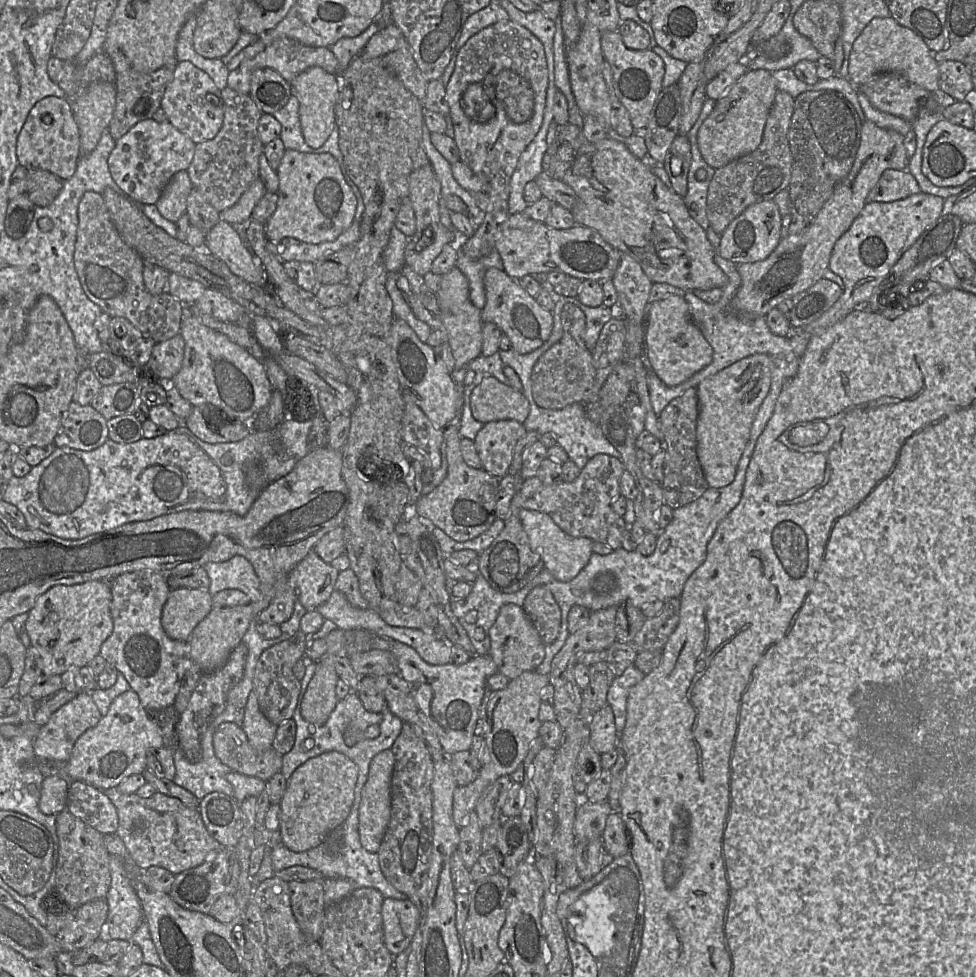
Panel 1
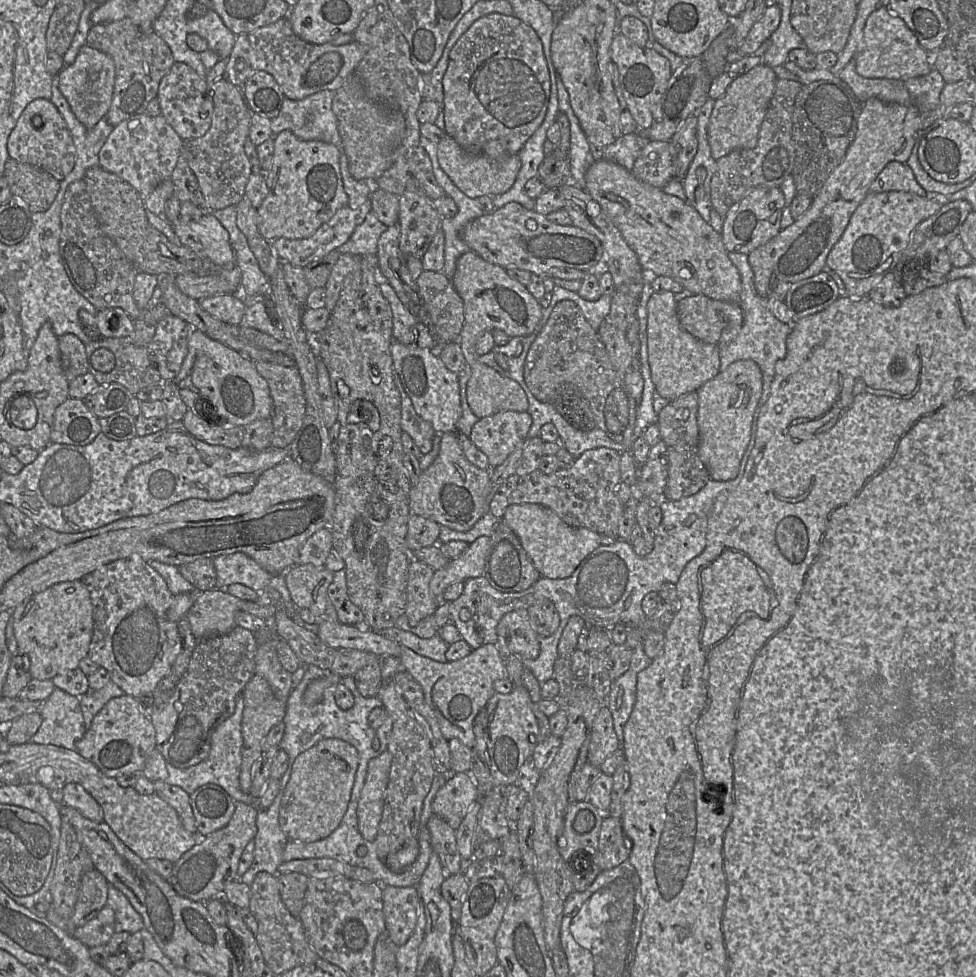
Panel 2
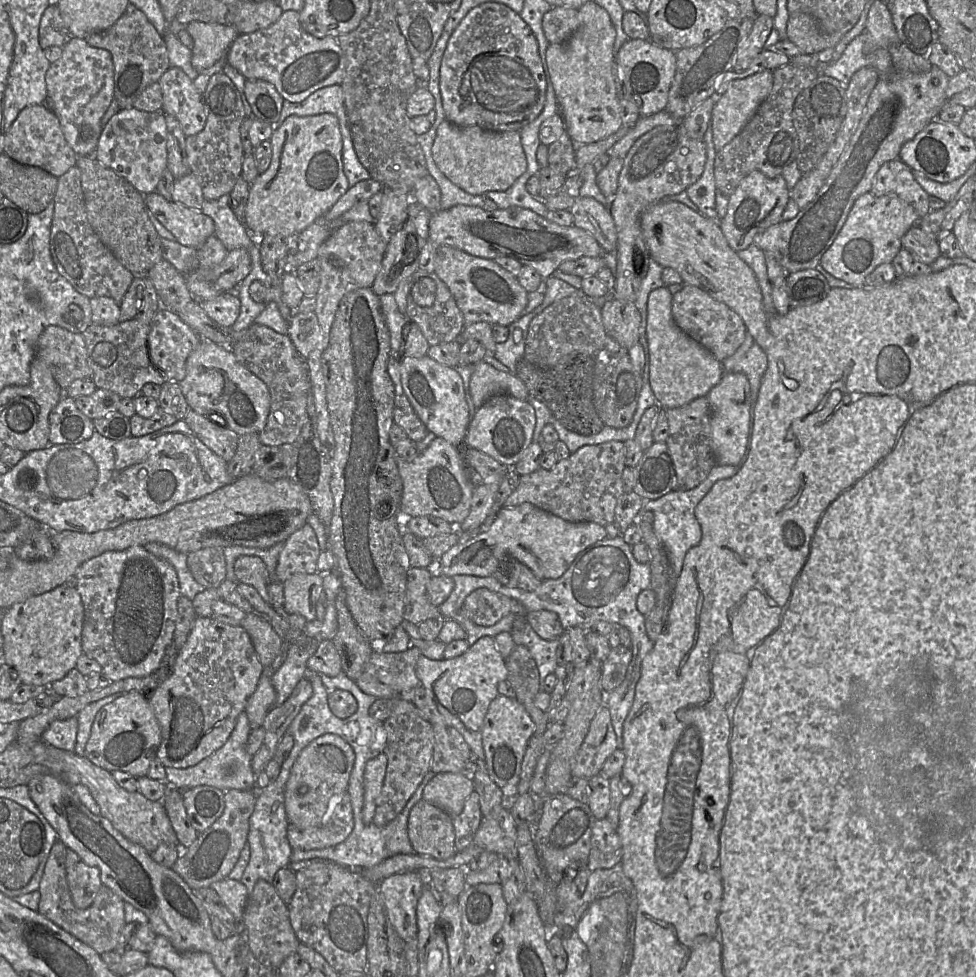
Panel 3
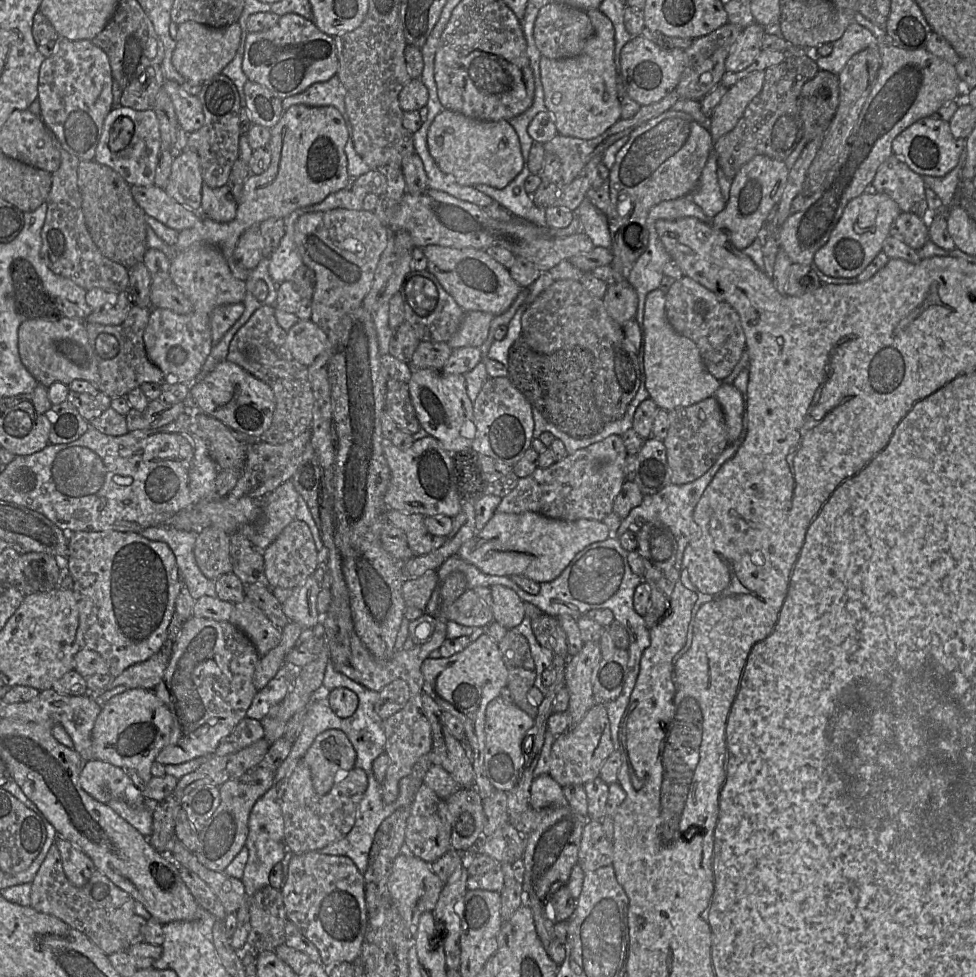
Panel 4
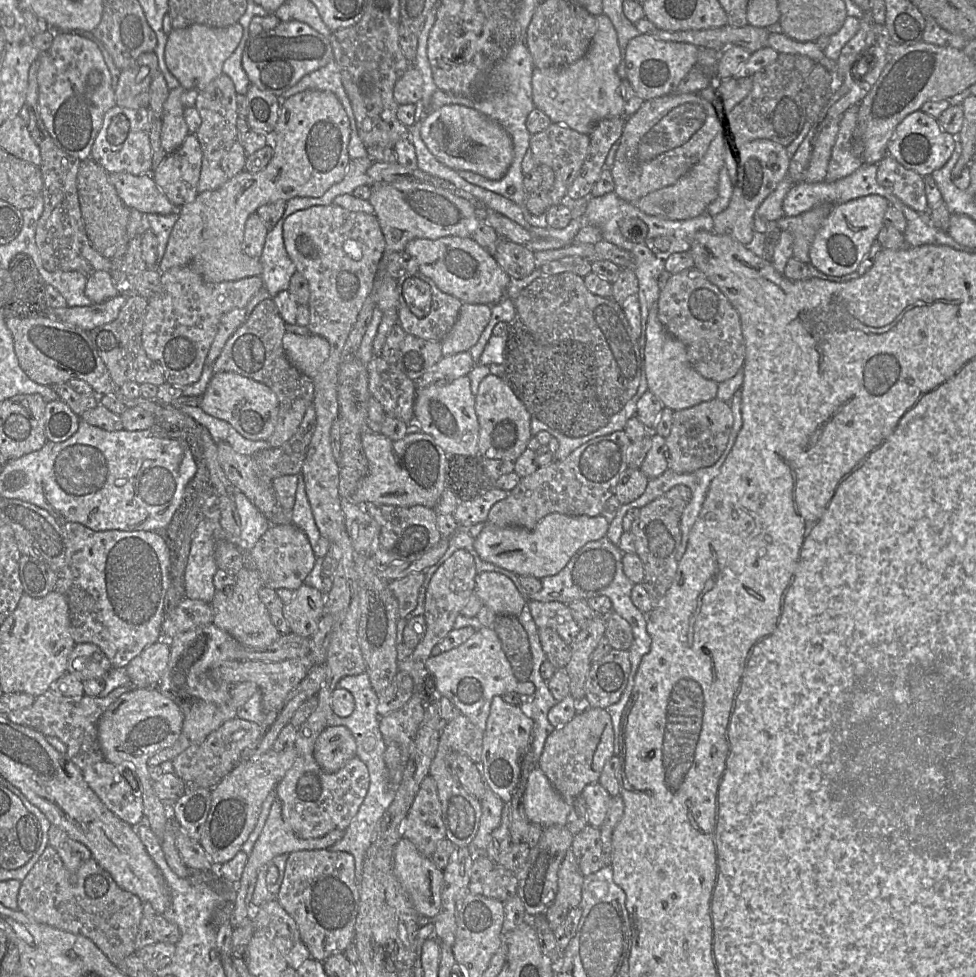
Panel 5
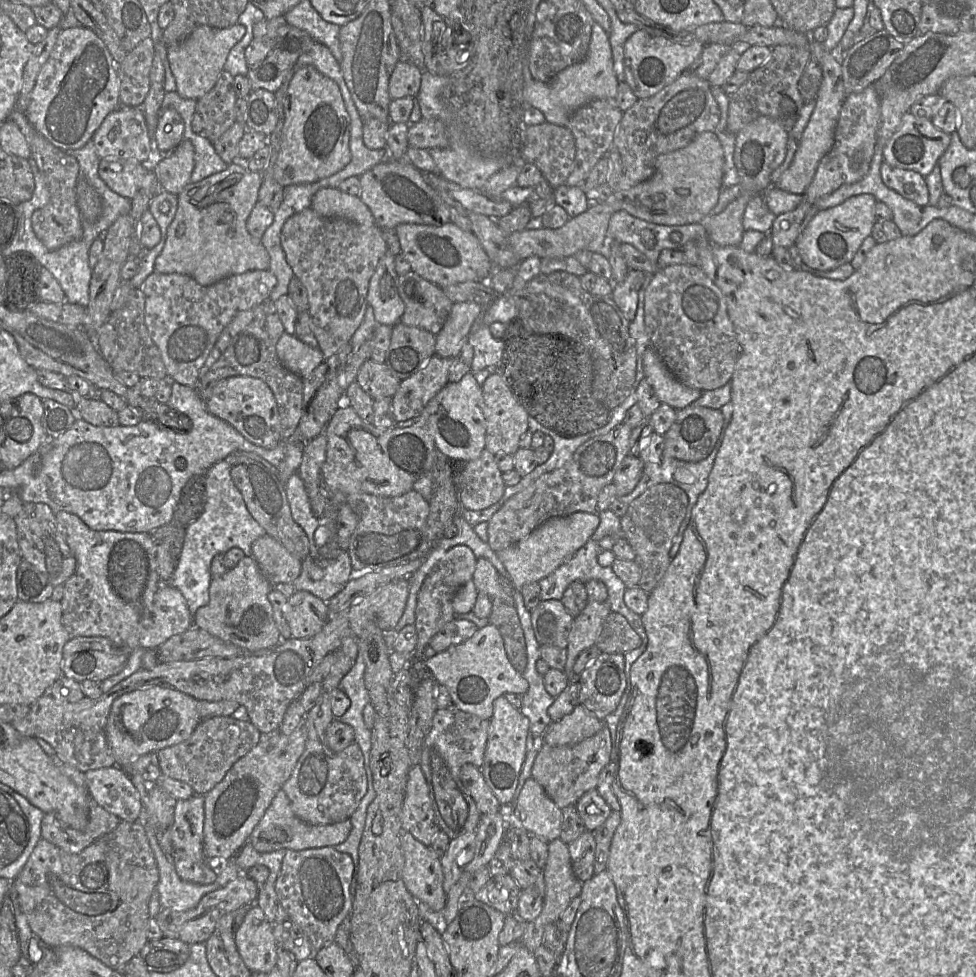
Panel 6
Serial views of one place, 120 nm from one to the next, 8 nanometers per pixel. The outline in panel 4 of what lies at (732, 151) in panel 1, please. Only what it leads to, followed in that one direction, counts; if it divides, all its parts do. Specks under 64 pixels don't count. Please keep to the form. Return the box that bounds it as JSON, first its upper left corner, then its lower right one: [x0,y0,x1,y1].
[710,71,764,142]

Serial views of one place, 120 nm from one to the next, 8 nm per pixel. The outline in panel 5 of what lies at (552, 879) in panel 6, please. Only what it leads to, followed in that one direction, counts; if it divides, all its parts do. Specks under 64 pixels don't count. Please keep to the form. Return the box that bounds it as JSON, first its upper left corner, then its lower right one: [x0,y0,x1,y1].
[553,849,582,910]

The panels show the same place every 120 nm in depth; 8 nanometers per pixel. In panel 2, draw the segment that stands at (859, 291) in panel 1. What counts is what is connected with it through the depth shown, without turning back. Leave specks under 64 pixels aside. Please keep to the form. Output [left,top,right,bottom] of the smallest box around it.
[826,192,940,298]

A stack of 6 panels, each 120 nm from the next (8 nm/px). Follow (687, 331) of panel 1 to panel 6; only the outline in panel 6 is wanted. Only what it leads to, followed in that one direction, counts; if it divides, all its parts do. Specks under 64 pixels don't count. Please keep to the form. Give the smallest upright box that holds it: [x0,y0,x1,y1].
[643,346,702,410]

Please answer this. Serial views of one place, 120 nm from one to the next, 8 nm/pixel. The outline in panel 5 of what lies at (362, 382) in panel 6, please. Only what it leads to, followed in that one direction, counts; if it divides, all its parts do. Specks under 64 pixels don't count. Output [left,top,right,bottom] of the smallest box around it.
[366,356,415,425]

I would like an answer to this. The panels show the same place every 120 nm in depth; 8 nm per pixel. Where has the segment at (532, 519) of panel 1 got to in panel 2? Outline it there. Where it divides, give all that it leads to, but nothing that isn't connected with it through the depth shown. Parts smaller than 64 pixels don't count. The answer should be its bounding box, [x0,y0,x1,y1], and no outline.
[503,504,601,579]

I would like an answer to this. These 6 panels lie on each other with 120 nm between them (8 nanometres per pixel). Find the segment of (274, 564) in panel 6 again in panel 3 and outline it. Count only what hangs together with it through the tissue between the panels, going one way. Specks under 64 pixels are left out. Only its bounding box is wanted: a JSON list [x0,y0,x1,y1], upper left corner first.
[275,523,320,582]

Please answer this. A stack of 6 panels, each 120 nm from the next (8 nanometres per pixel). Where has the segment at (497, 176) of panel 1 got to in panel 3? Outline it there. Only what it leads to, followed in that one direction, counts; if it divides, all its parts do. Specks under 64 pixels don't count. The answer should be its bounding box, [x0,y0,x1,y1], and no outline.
[439,2,546,131]

